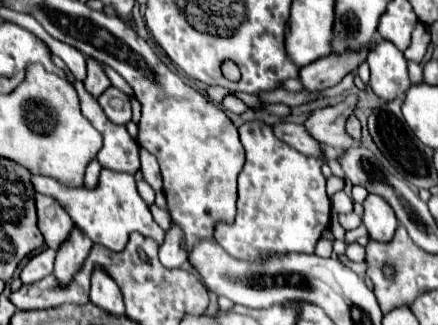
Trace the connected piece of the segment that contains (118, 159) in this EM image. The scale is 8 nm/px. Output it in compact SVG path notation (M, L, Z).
M75 80L73 86L78 92L82 113L104 136L104 144L98 152L98 162L104 168L116 172L136 174L140 170L140 146L128 134L126 126L118 126L110 122L108 116L104 116L104 110L100 110L98 101L86 91L83 82Z

